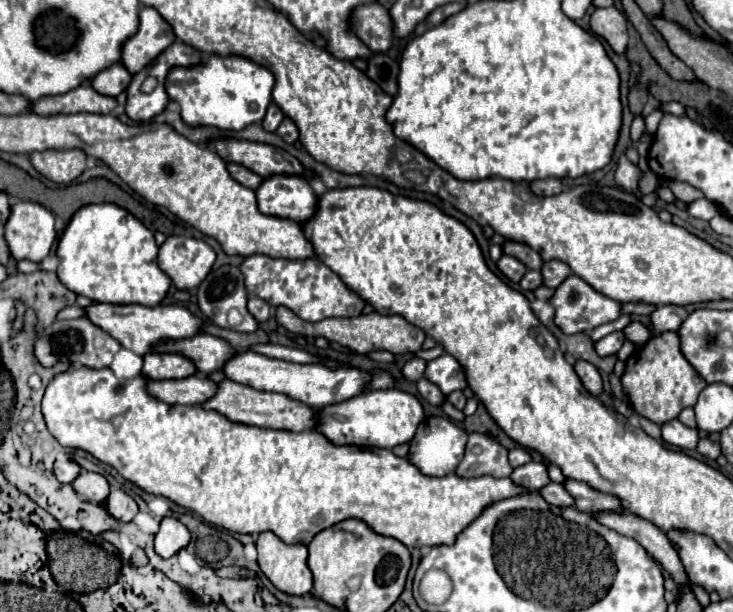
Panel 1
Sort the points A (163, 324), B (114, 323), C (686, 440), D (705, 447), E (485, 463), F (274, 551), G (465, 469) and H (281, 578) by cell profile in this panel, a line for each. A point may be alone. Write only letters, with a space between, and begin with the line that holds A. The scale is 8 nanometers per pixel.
A B
C
D
E G
F H

